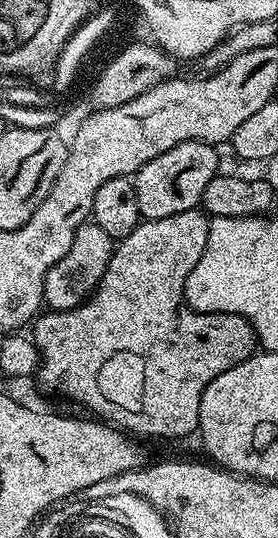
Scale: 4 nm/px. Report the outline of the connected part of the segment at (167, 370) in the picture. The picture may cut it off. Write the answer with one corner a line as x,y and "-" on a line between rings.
193,207
184,213
172,213
172,217
160,217
139,222
132,233
128,233
115,246
112,257
108,261
108,269
104,269
104,277
96,285
96,289
76,309
67,311
47,310
39,314
32,324
32,338
38,350
38,369
36,379
39,379
50,391
63,395
66,399
75,399
82,407
87,407
91,416
105,421
131,436
151,435
154,439
182,439
185,435
194,435
198,430
200,417
200,397
204,397
204,389
220,373
232,369
232,365
240,365
240,361
248,361
259,350
260,344
252,325
244,317
236,313
200,313
193,311
186,303
186,282
188,273
196,269
196,261
204,253
208,245
208,229
211,216
205,215
202,209

